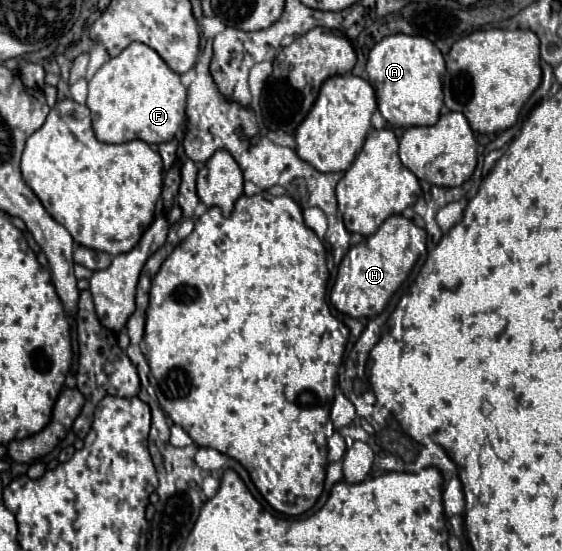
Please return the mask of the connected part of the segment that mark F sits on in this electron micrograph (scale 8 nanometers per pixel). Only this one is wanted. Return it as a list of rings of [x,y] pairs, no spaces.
[[[132,42],[118,56],[102,64],[88,80],[86,106],[90,108],[94,132],[100,142],[122,144],[144,140],[148,144],[162,144],[172,140],[184,124],[186,88],[156,50],[142,42]]]

